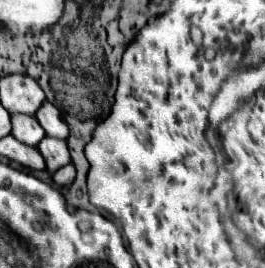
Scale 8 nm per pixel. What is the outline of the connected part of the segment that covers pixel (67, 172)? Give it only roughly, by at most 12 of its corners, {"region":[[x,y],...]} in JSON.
{"region":[[73,164],[59,168],[53,174],[55,184],[67,186],[75,180]]}

